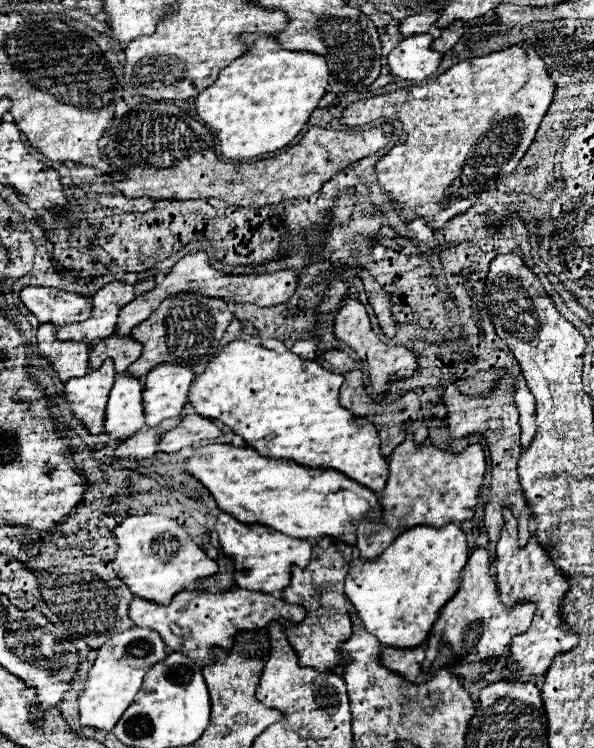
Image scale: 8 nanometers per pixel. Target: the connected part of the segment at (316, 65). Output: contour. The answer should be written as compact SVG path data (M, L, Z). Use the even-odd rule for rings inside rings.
M259 36L257 40L247 42L247 46L249 50L245 52L245 56L225 66L217 82L205 92L201 92L195 100L197 114L215 132L221 142L221 152L229 160L251 160L269 152L277 152L291 144L307 124L319 100L325 96L329 80L327 60L321 60L321 56L317 54L289 52L281 48L273 36Z

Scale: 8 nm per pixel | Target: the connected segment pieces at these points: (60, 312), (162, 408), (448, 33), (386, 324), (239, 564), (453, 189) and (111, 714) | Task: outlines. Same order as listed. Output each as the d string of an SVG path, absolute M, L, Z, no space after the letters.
M25 286L19 298L25 308L37 316L39 324L49 322L53 326L67 326L73 322L83 322L91 316L91 302L85 296L65 290Z
M159 364L149 370L141 380L147 426L157 426L161 420L181 414L193 376L191 368L175 364Z
M453 22L449 28L443 30L441 38L437 38L431 48L437 50L437 52L447 52L447 50L451 50L459 42L461 34L463 34L463 22Z
M361 268L357 272L357 276L363 280L363 286L365 286L365 292L367 292L367 298L369 298L369 304L379 320L379 326L383 330L383 334L387 338L393 338L395 336L395 320L393 320L393 312L391 312L391 296L377 284L377 280L369 274L369 270Z
M221 512L215 522L215 534L221 544L221 550L233 560L235 566L235 584L239 588L247 588L253 592L273 594L281 592L291 582L291 566L293 564L309 564L313 544L309 540L293 538L281 534L269 526L245 526L233 516Z
M511 46L509 50L499 50L481 58L463 60L451 66L441 76L431 78L423 86L409 86L391 92L389 104L385 104L381 96L369 100L373 104L371 110L367 110L367 100L363 102L363 106L359 102L353 102L355 108L351 110L349 106L343 112L341 124L361 126L381 116L397 118L403 124L400 141L375 164L377 182L387 194L391 194L391 198L401 206L405 214L423 218L431 230L441 230L447 220L469 210L475 204L477 196L485 192L491 184L495 184L499 176L511 174L515 170L515 166L535 138L535 132L553 100L553 90L555 86L549 78L545 62L537 56L535 48Z
M129 628L121 634L111 636L99 650L93 668L87 674L87 682L79 694L79 722L83 728L95 728L95 730L113 730L117 720L123 716L123 712L133 702L135 694L141 688L143 676L149 670L145 666L143 658L153 658L153 664L161 662L167 656L165 644L157 632L147 628Z

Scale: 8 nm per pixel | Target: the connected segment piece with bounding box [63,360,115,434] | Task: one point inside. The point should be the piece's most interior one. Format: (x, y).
(87, 395)

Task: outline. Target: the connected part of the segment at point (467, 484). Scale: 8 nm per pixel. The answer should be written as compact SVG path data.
M413 440L401 442L389 458L389 480L379 496L383 516L379 522L363 520L357 528L357 548L361 558L377 558L401 532L413 526L435 526L441 528L451 522L465 522L475 516L479 492L485 476L485 454L479 444L469 446L459 456L441 452L431 444L415 446Z

